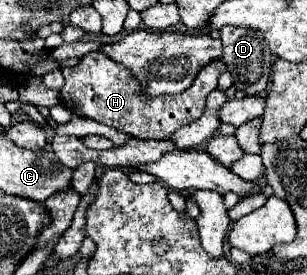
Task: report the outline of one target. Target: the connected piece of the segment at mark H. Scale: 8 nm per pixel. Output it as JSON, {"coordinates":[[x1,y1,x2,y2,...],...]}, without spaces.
{"coordinates":[[93,51,85,55,79,65,63,69,65,85,61,89,61,105,71,113,95,119,97,123,125,131,137,139,169,139,177,129,193,123,203,115,207,95,217,87,219,75,227,69,221,59,213,59,199,73,193,85,179,95,161,95,155,99,137,99,137,83,131,71,121,63,111,61,107,55]]}

